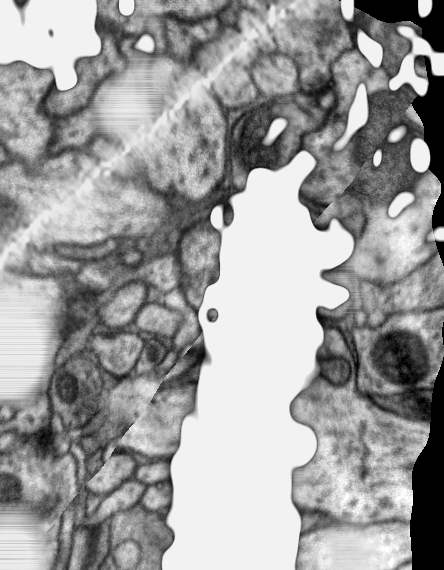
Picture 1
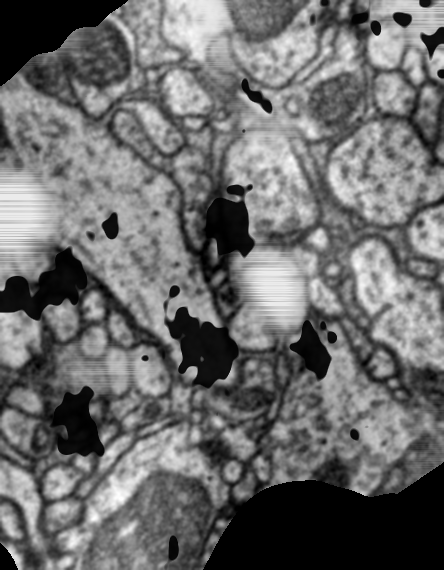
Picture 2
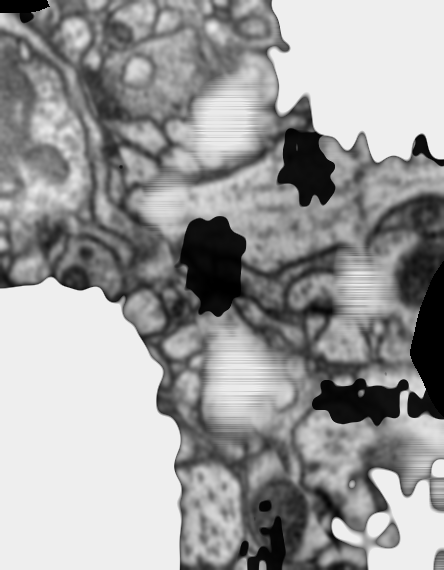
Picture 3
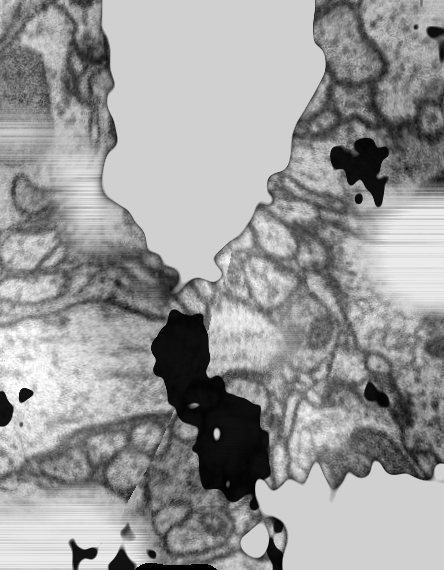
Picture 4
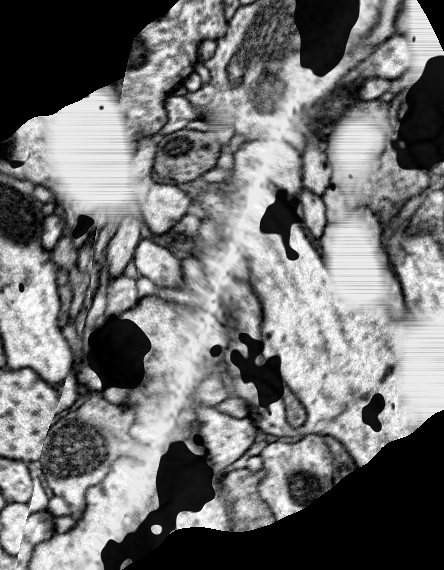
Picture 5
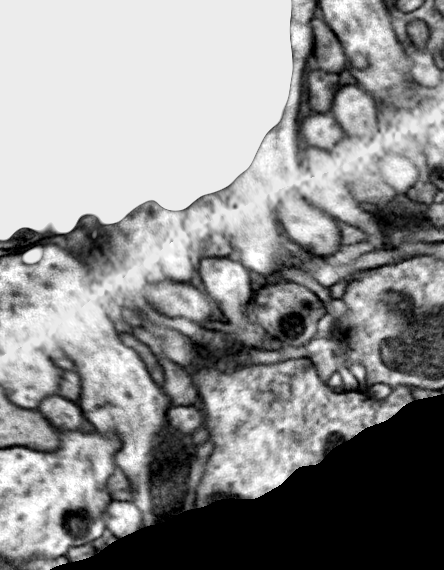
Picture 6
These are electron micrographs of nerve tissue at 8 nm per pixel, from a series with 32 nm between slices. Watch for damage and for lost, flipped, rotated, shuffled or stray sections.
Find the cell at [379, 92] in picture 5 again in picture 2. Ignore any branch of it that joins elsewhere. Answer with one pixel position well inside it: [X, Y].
[85, 461]

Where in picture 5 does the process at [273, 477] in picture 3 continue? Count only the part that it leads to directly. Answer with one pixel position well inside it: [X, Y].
[78, 452]

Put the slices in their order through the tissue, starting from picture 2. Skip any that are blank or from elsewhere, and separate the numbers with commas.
2, 4, 1, 6, 3, 5

